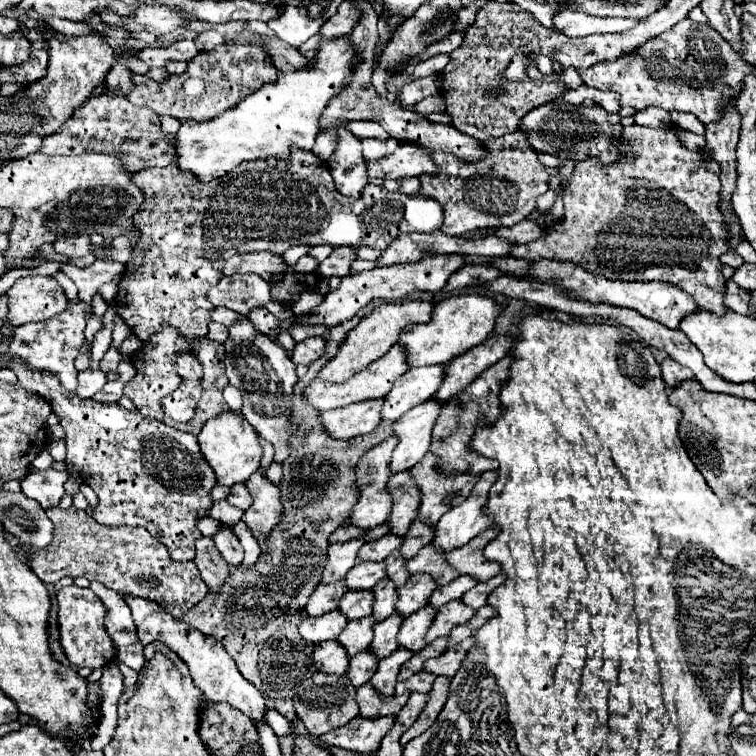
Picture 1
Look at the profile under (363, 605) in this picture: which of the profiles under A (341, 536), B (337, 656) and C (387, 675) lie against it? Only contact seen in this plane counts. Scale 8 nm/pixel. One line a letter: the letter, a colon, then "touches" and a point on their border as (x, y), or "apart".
A: apart
B: apart
C: apart

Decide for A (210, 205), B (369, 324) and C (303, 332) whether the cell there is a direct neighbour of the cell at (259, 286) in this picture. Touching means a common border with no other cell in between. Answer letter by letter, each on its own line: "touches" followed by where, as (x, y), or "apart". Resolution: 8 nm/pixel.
A: touches (208, 291)
B: apart
C: apart

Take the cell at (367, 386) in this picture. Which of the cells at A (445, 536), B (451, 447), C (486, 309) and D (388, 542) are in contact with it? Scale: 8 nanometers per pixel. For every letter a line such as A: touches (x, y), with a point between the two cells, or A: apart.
A: apart
B: apart
C: touches (405, 353)
D: apart

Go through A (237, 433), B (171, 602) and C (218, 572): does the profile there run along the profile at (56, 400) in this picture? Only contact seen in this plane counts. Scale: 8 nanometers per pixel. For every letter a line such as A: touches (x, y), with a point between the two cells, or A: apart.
A: touches (206, 459)
B: touches (149, 533)
C: touches (195, 548)

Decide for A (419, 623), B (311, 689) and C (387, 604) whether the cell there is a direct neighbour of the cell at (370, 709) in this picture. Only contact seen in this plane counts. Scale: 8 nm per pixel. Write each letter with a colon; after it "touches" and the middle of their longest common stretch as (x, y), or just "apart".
A: apart
B: touches (356, 701)
C: apart

